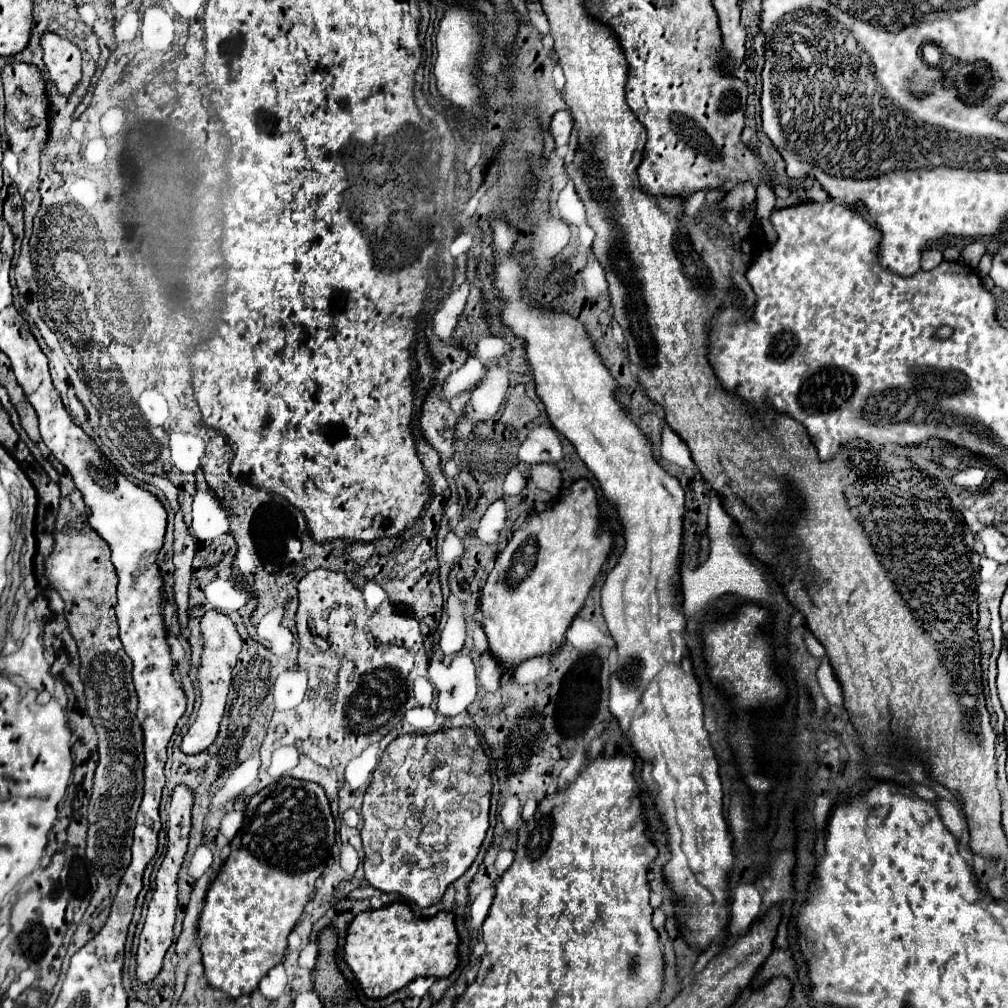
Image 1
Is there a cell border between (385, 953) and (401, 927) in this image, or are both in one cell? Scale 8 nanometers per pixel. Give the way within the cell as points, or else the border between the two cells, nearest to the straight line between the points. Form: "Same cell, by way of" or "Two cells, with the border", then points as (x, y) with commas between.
Same cell, by way of (391, 937)

